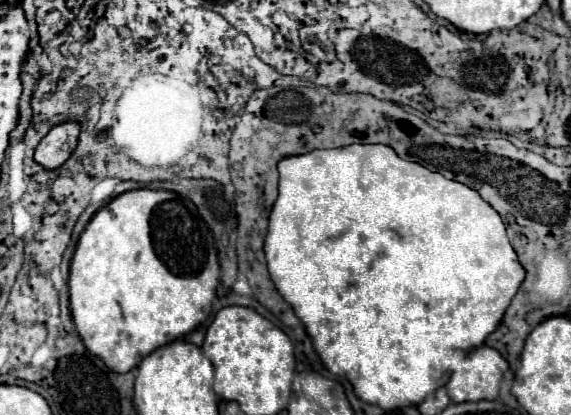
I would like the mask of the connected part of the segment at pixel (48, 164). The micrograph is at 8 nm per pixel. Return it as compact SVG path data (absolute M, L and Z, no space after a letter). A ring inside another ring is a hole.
M69 121L53 127L35 147L35 161L45 169L61 167L73 153L79 139L79 123Z

